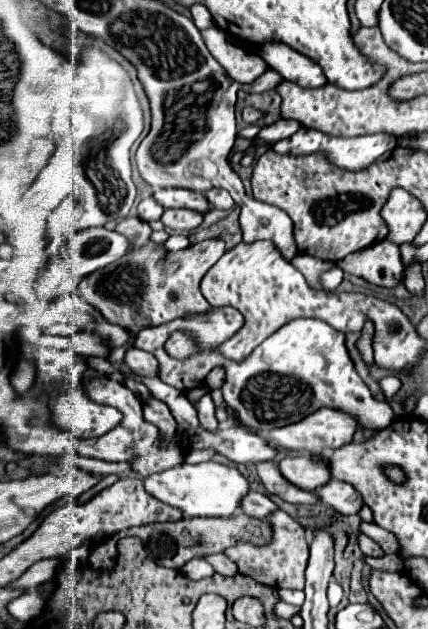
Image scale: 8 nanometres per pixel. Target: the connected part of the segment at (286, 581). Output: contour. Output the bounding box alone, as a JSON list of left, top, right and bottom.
[230,510,308,590]

